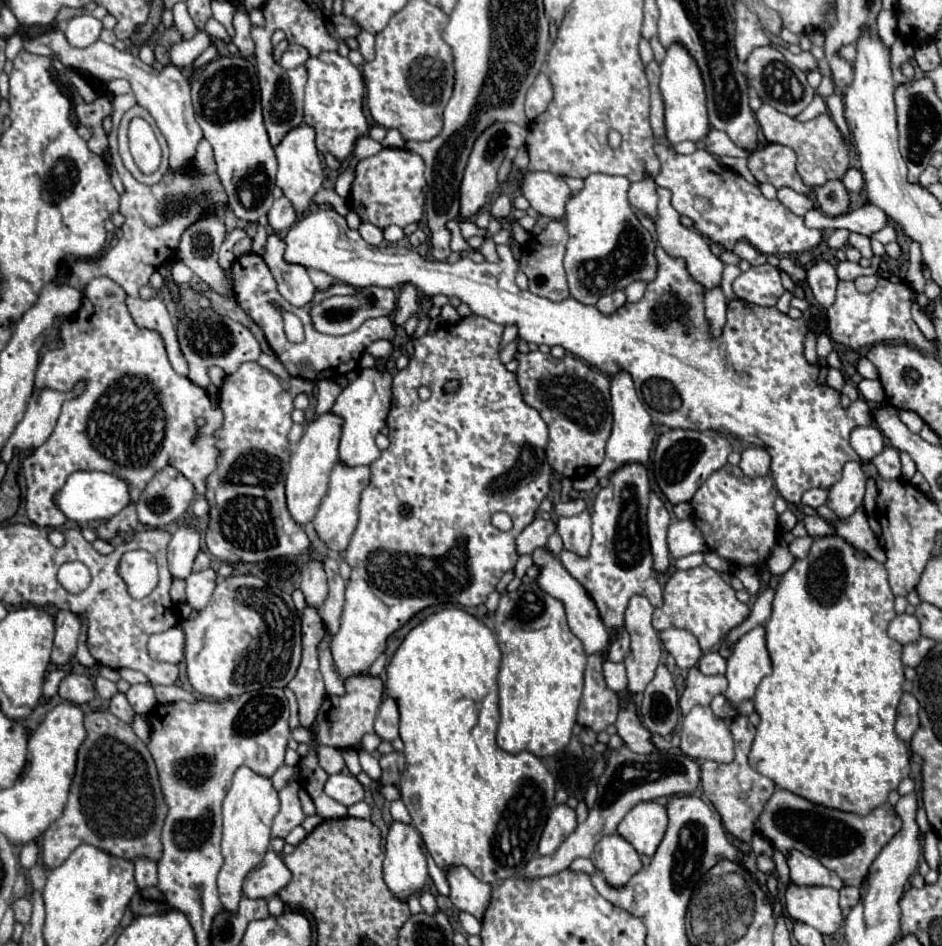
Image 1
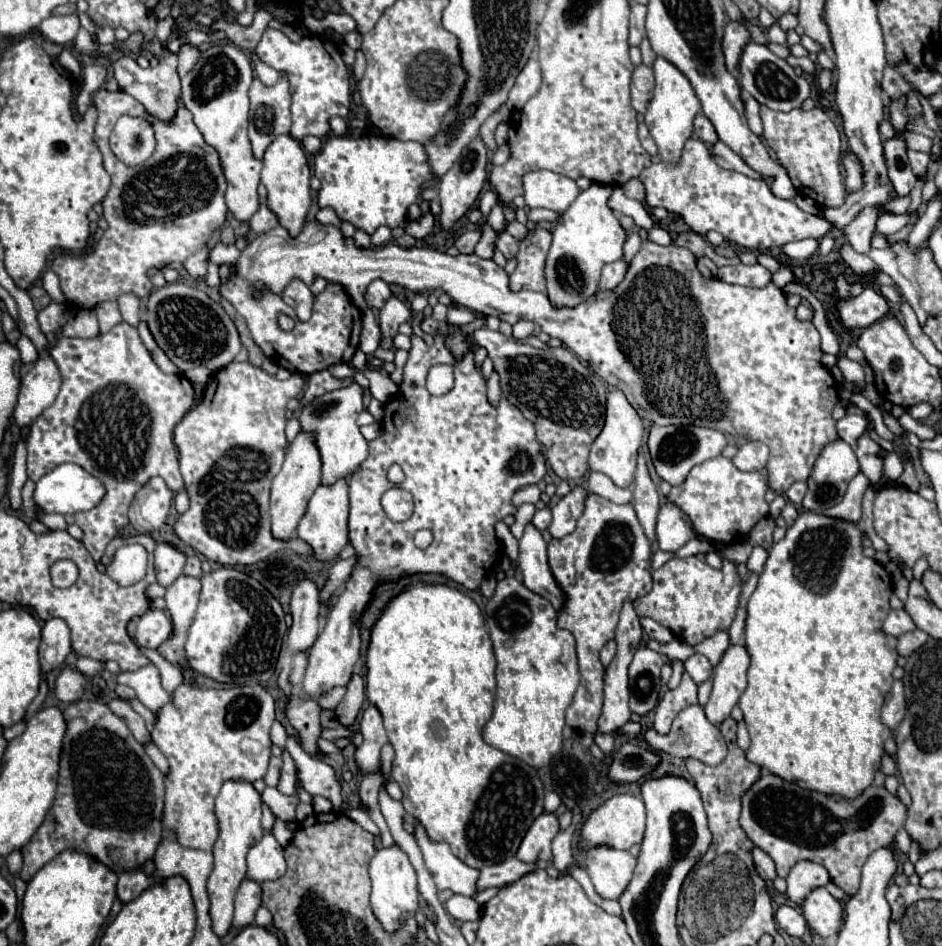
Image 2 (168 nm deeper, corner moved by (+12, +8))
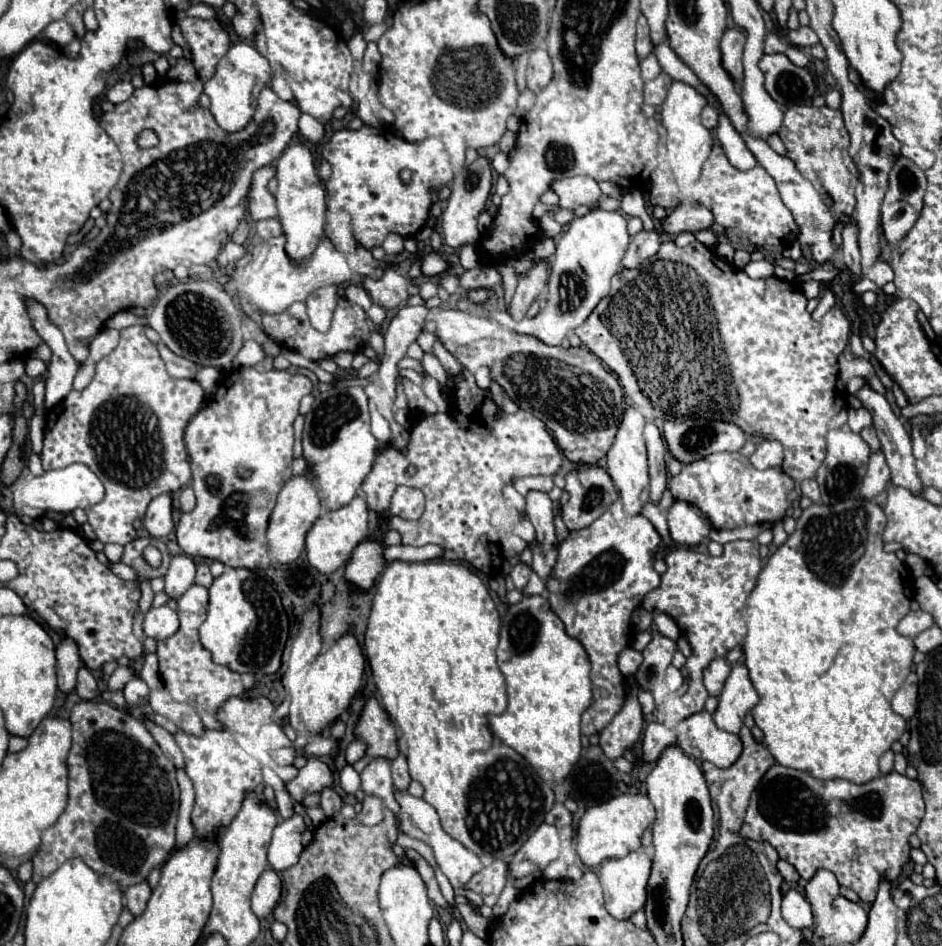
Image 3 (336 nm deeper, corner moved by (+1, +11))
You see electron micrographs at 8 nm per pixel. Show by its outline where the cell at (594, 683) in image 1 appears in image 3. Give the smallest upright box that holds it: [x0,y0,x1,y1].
[544,502,660,736]

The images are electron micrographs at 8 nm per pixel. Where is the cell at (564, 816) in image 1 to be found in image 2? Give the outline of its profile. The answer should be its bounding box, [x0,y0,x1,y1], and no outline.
[517,813,559,863]

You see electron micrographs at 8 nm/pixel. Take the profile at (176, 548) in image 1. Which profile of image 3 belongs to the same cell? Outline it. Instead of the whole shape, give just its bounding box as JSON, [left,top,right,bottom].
[166,556,196,600]

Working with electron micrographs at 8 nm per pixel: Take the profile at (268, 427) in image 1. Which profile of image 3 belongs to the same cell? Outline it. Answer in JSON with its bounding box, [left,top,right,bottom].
[176,368,312,570]

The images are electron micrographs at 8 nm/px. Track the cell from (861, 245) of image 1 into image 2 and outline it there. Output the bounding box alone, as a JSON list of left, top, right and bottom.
[639,139,833,251]

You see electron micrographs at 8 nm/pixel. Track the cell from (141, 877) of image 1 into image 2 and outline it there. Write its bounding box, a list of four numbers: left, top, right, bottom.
[117,869,151,903]

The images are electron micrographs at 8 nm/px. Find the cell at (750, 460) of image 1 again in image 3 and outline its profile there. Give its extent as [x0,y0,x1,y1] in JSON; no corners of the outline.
[750,440,784,470]

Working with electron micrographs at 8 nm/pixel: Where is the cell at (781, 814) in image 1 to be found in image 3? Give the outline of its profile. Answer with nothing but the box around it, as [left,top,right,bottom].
[740,764,924,902]

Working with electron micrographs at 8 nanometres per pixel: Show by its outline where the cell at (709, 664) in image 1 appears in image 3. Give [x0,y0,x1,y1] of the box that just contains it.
[704,658,730,696]

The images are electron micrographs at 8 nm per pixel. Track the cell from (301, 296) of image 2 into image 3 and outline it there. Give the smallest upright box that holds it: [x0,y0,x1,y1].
[306,286,338,332]

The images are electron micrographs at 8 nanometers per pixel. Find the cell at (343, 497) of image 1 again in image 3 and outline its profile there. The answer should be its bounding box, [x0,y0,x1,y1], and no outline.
[306,498,368,574]

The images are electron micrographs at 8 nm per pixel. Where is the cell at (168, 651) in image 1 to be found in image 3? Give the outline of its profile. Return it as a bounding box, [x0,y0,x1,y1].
[144,604,178,640]

